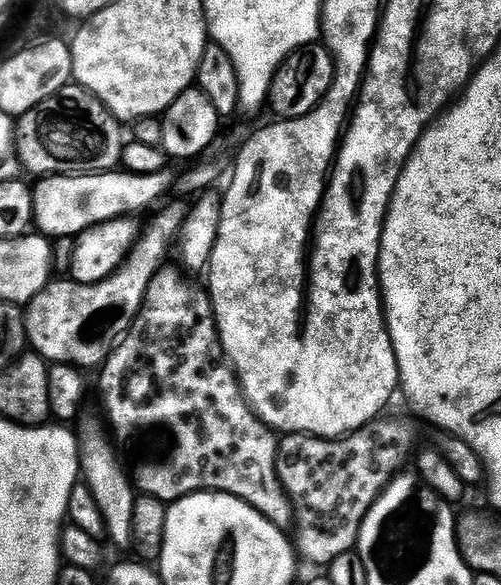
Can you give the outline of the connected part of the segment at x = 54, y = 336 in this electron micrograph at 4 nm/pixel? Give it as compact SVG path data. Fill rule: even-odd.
M186 203L168 204L147 229L145 226L133 249L127 253L125 263L101 283L77 283L72 277L48 282L23 310L26 339L31 350L48 363L66 363L79 369L101 368L140 313L144 293L148 293L152 277L156 277L167 260L170 241L179 236L187 210Z

